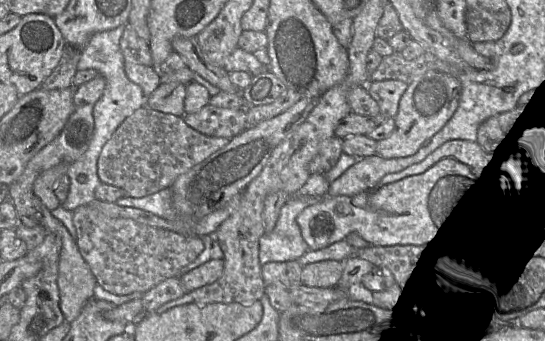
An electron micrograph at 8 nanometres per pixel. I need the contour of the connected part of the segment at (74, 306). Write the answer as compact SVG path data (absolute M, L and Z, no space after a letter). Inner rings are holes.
M41 202L38 203L38 211L40 213L40 224L44 227L47 233L56 234L62 240L58 271L60 307L65 321L71 323L79 316L84 306L94 298L97 281L89 265L81 255L77 242L73 240L63 223L54 217L53 213Z

